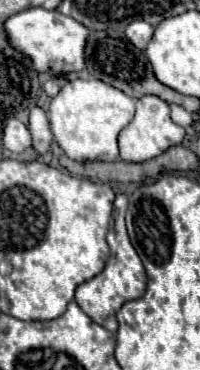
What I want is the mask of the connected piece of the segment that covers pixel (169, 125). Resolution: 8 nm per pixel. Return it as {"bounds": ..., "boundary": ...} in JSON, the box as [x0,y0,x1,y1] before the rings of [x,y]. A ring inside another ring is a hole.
{"bounds":[118,95,184,163],"boundary":[[[144,95],[136,101],[136,115],[134,119],[120,131],[118,135],[118,151],[122,161],[130,163],[142,163],[148,159],[154,159],[162,155],[168,147],[180,145],[184,139],[184,127],[176,125],[170,119],[170,107],[166,101],[162,101],[156,95]]]}

